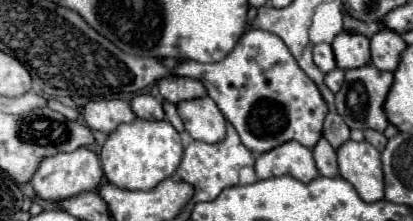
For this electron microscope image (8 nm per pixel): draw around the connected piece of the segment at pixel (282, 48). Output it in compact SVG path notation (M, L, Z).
M249 30L221 62L201 64L181 60L173 68L173 74L203 82L207 94L239 132L241 142L253 152L261 154L289 140L313 148L321 138L327 104L281 38L271 32Z

